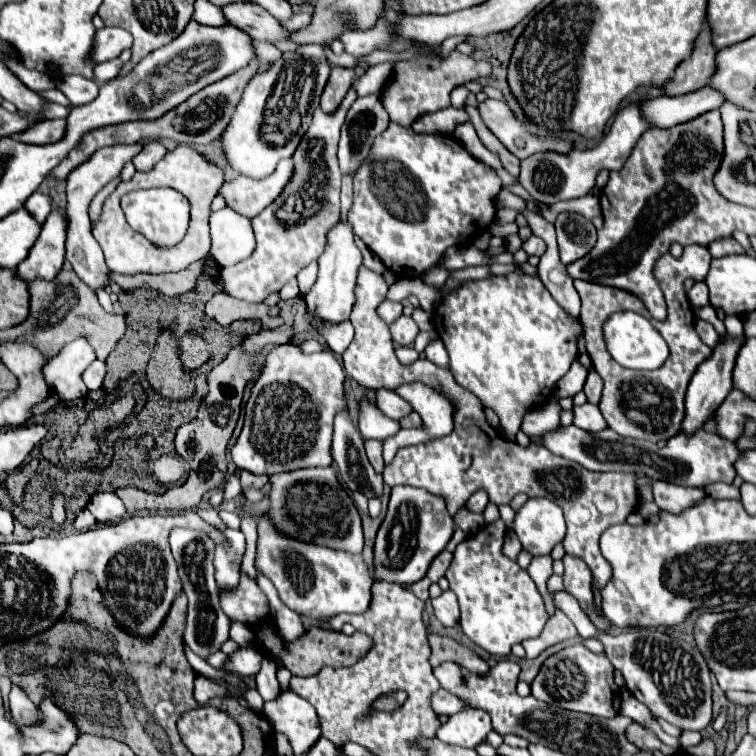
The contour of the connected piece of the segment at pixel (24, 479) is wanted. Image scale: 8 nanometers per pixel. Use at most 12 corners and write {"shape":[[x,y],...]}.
{"shape":[[30,460],[20,470],[8,474],[4,486],[14,502],[22,504],[24,488],[38,468]]}

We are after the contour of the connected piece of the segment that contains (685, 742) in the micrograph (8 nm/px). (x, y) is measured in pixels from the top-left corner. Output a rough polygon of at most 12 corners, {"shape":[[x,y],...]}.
{"shape":[[682,730],[682,748],[690,748],[700,740],[702,734],[694,730]]}

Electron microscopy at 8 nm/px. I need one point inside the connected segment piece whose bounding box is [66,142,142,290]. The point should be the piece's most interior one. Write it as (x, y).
(82, 251)

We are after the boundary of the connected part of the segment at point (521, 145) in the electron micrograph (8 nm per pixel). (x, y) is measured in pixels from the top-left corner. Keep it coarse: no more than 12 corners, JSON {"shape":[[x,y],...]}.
{"shape":[[486,98],[484,124],[520,160],[534,152],[570,152],[564,140],[540,140],[512,110]]}

